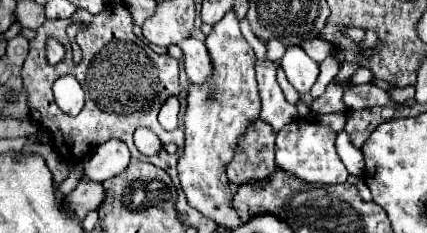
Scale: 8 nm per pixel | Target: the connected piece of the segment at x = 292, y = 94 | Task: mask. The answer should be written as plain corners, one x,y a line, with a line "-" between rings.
278,69
278,83
280,83
280,87
282,87
282,91
284,91
284,95
286,95
286,99
290,101
290,103
298,103
298,99
300,99
300,95
298,95
298,91
296,89
292,89
290,87
290,83
288,83
288,79
284,77
284,71
282,69

